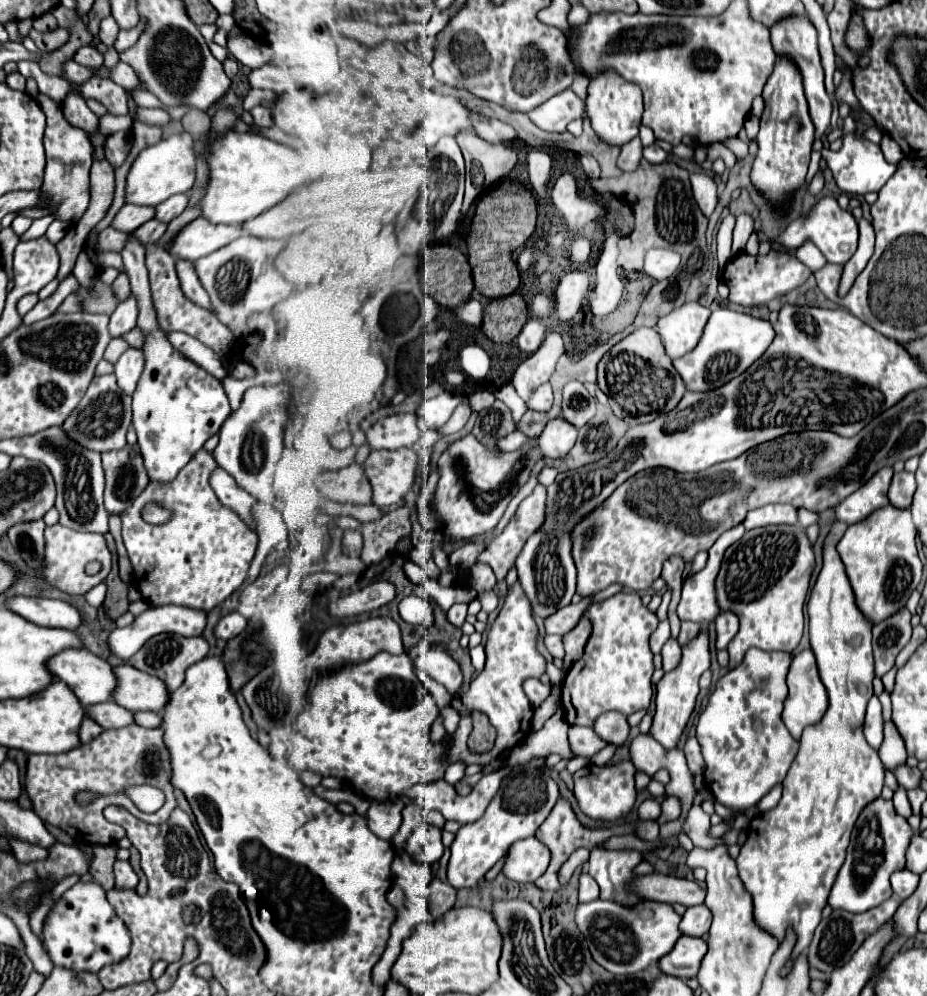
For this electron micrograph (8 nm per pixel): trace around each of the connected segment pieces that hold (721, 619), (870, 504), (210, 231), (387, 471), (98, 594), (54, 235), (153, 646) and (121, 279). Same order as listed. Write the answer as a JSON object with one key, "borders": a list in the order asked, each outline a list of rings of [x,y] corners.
{"borders":[[[[721,611],[715,619],[717,625],[717,649],[725,649],[739,629],[739,619],[733,611]]],[[[883,467],[879,469],[857,493],[851,493],[845,501],[841,501],[833,511],[839,521],[845,521],[847,525],[863,521],[865,515],[871,515],[875,509],[883,507],[889,503],[887,499],[887,489],[893,477],[893,467]]],[[[203,217],[193,219],[187,223],[173,239],[171,245],[167,247],[167,253],[171,253],[177,259],[185,261],[195,261],[199,257],[205,257],[229,241],[237,239],[241,235],[241,229],[233,225],[213,225],[205,221]]],[[[413,449],[371,451],[363,463],[363,473],[373,487],[373,503],[389,507],[403,501],[415,483],[419,457]]],[[[99,583],[99,585],[91,587],[83,597],[85,597],[85,601],[87,601],[89,605],[93,605],[93,607],[101,607],[103,597],[105,597],[105,591],[107,591],[107,585],[105,585],[105,583]]],[[[53,221],[49,227],[47,227],[47,231],[45,231],[45,237],[49,237],[49,241],[51,243],[57,243],[63,235],[65,235],[65,229],[69,227],[69,223],[61,223],[61,221]]],[[[167,633],[167,635],[157,635],[157,637],[149,639],[129,659],[129,665],[133,665],[139,671],[145,671],[145,673],[151,673],[155,677],[161,677],[161,681],[165,683],[167,691],[173,693],[183,683],[183,677],[185,677],[187,667],[191,667],[193,663],[201,661],[207,655],[207,651],[209,651],[209,645],[207,645],[207,641],[203,637],[183,637],[183,635]]],[[[121,273],[121,275],[111,283],[111,291],[113,291],[113,295],[115,295],[115,299],[117,299],[119,303],[129,297],[129,281],[127,281],[125,273]]]]}

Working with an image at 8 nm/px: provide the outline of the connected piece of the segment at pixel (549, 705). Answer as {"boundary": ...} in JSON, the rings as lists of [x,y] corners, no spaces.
{"boundary":[[[553,687],[549,699],[535,709],[535,715],[533,715],[533,721],[531,721],[531,731],[537,731],[543,727],[543,723],[555,713],[555,701],[559,699],[559,687]]]}

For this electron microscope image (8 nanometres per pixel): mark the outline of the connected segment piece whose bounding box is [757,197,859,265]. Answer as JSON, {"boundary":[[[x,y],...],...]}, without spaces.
{"boundary":[[[823,197],[823,199],[819,199],[809,213],[797,217],[779,237],[769,237],[769,235],[761,231],[757,233],[759,243],[763,243],[763,241],[779,243],[781,247],[785,247],[785,249],[789,249],[789,251],[799,249],[799,247],[809,239],[811,243],[815,243],[815,245],[819,247],[819,251],[825,255],[825,259],[827,259],[829,263],[839,263],[839,265],[845,265],[845,263],[851,259],[851,255],[857,251],[857,237],[859,237],[855,217],[853,217],[849,211],[841,209],[841,207],[837,205],[837,199],[835,199],[835,197]]]}

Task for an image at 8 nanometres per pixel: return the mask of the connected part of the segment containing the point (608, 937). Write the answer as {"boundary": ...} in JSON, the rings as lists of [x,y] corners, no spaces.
{"boundary":[[[595,899],[589,903],[577,903],[575,907],[575,925],[583,933],[593,959],[615,975],[643,971],[667,955],[681,937],[679,921],[681,917],[669,903],[655,901],[641,901],[631,907],[623,907],[615,901]]]}

